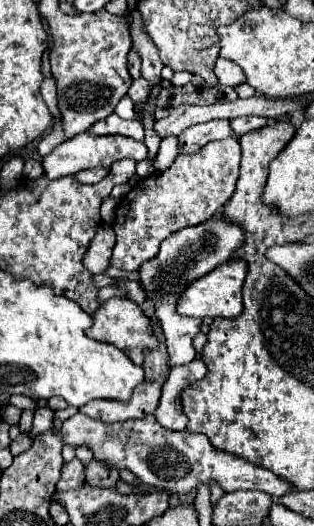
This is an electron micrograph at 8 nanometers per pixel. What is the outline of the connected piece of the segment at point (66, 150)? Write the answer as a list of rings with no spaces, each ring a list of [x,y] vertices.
[[[79,134],[77,138],[65,140],[59,146],[53,148],[53,152],[49,156],[43,158],[43,170],[45,176],[51,180],[63,178],[63,176],[73,176],[81,170],[89,170],[89,168],[109,168],[113,162],[123,160],[123,158],[133,158],[133,160],[145,160],[147,158],[147,148],[143,142],[137,142],[133,138],[127,136],[93,136],[93,134]]]

